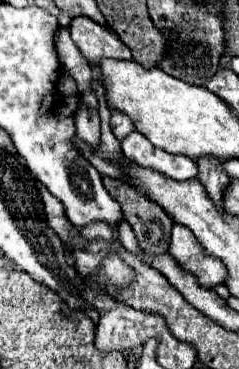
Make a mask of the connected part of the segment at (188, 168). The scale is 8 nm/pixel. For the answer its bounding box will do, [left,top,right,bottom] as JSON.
[121,132,197,180]

